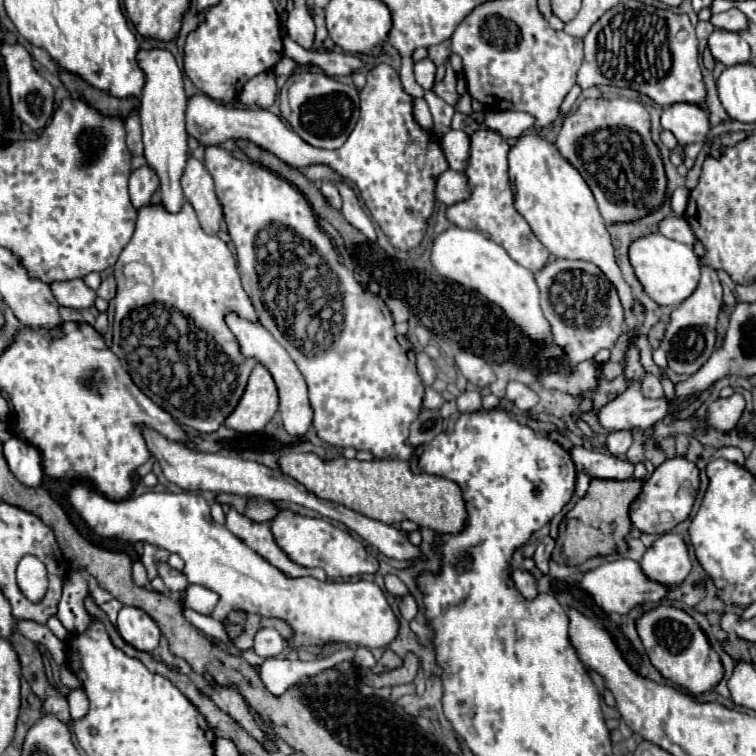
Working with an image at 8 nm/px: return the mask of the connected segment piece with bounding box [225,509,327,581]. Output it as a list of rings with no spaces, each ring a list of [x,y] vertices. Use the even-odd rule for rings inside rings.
[[[231,509],[227,513],[225,519],[225,527],[239,537],[249,549],[253,549],[257,555],[261,555],[265,561],[269,561],[271,565],[275,565],[281,573],[285,573],[287,577],[315,577],[319,581],[325,581],[327,575],[323,569],[305,569],[297,563],[293,563],[275,543],[271,529],[267,523],[255,523],[247,517],[243,517],[241,513],[237,513],[235,509]]]

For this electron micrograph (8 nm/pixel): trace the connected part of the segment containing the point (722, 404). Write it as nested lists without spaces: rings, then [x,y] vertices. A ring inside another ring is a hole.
[[[733,393],[731,397],[725,397],[725,399],[719,397],[707,405],[705,423],[725,435],[737,429],[743,411],[745,411],[745,399],[741,393]]]

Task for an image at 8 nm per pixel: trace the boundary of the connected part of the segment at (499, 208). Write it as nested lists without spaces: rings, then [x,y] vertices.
[[[479,129],[471,137],[471,159],[467,169],[463,171],[469,179],[471,197],[447,207],[447,219],[463,229],[477,229],[495,243],[499,243],[513,261],[523,265],[525,269],[537,273],[549,261],[549,251],[535,237],[527,221],[513,207],[513,191],[507,173],[507,153],[509,143],[491,129]]]

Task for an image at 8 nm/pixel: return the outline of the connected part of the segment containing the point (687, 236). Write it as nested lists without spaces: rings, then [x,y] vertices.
[[[669,215],[661,225],[659,225],[659,231],[661,235],[673,239],[673,241],[679,241],[679,243],[685,243],[685,245],[695,245],[697,237],[693,235],[689,223],[685,221],[685,217],[679,217],[679,215]]]

